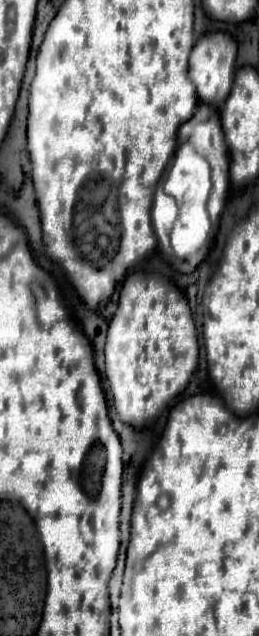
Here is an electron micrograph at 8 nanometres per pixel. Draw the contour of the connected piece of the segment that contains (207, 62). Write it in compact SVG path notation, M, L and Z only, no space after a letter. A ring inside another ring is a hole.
M209 31L203 33L195 47L191 49L191 57L189 57L189 77L197 87L199 99L213 105L213 107L221 107L225 97L229 95L231 83L233 83L233 73L235 73L235 57L237 57L237 43L231 35L221 33L221 31Z

